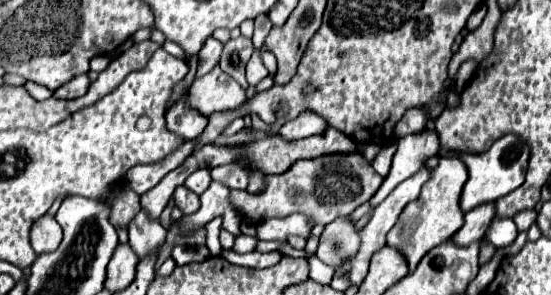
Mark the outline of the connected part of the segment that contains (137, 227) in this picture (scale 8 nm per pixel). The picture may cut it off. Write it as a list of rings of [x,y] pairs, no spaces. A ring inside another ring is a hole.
[[[143,210],[129,224],[129,246],[137,254],[137,258],[147,258],[149,254],[157,256],[159,248],[165,242],[167,230],[159,224],[159,220],[151,220]]]

